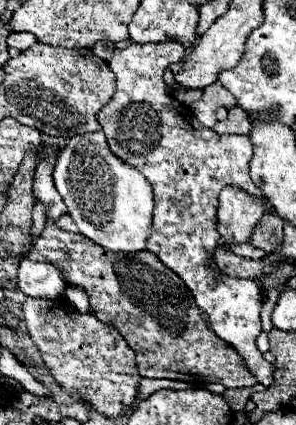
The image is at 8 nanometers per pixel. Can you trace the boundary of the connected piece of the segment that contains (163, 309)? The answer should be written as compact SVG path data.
M60 149L46 159L40 159L36 165L34 199L46 207L46 225L26 257L32 261L58 263L66 283L86 289L90 307L98 319L114 325L134 349L142 377L192 381L196 384L218 381L227 389L257 384L258 380L248 371L235 349L210 331L206 313L196 307L190 289L154 253L136 251L126 255L120 251L106 251L84 235L64 231L56 225L56 221L66 213L66 205L62 203L52 179L58 151Z

